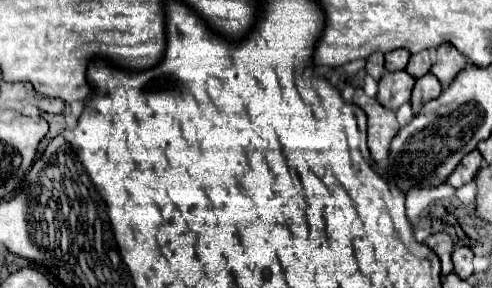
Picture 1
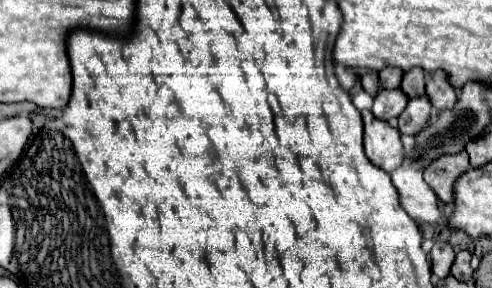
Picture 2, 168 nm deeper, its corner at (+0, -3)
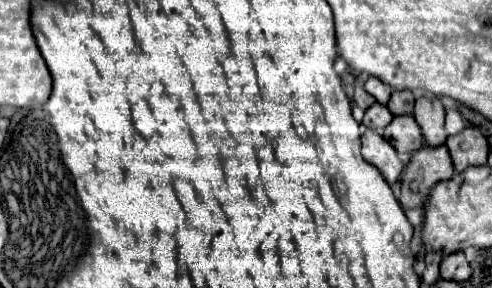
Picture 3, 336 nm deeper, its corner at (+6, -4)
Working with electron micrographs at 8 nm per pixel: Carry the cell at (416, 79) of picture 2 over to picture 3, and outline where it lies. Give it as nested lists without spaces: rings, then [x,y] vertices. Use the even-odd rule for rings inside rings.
[[[394,90],[392,98],[388,102],[388,110],[394,116],[402,116],[402,114],[412,114],[414,108],[414,96],[410,90]]]

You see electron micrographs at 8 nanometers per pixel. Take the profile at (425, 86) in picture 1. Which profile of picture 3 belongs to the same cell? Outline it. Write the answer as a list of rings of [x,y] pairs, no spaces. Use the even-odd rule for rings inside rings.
[[[396,116],[384,128],[384,138],[396,148],[398,154],[416,152],[422,146],[422,132],[412,116]]]

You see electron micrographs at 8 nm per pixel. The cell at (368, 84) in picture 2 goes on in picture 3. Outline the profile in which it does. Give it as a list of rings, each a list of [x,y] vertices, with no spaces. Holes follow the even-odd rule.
[[[356,88],[356,90],[354,90],[354,98],[352,98],[352,100],[354,100],[362,110],[368,110],[368,108],[376,102],[376,100],[374,100],[374,98],[364,90],[364,88]]]

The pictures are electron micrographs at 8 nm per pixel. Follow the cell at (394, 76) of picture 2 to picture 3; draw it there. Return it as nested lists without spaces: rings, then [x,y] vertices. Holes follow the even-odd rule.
[[[374,76],[368,78],[368,82],[364,84],[364,90],[370,92],[370,96],[374,96],[376,102],[380,102],[380,104],[388,104],[390,94],[392,94],[392,88],[386,86],[384,82],[380,82],[380,80],[374,78]]]

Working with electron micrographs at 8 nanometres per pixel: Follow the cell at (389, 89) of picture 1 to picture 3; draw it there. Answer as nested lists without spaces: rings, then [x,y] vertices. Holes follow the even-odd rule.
[[[376,102],[376,104],[372,104],[372,106],[366,110],[362,124],[364,124],[366,128],[372,128],[372,130],[382,130],[382,128],[386,128],[386,126],[392,122],[392,118],[394,118],[394,116],[390,116],[388,108]]]

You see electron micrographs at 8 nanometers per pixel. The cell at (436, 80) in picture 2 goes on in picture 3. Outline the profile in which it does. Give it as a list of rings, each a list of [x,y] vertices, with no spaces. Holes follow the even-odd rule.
[[[418,98],[414,106],[414,118],[422,128],[422,136],[426,146],[442,146],[446,142],[444,130],[444,108],[438,98]]]

